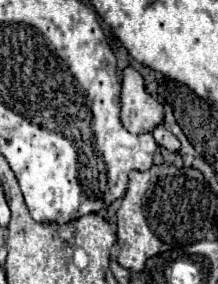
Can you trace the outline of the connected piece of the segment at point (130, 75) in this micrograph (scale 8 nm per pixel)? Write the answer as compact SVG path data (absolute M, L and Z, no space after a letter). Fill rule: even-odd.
M126 68L122 76L122 114L120 114L122 126L132 134L144 134L152 132L158 124L164 120L164 108L144 90L144 80L134 68Z

